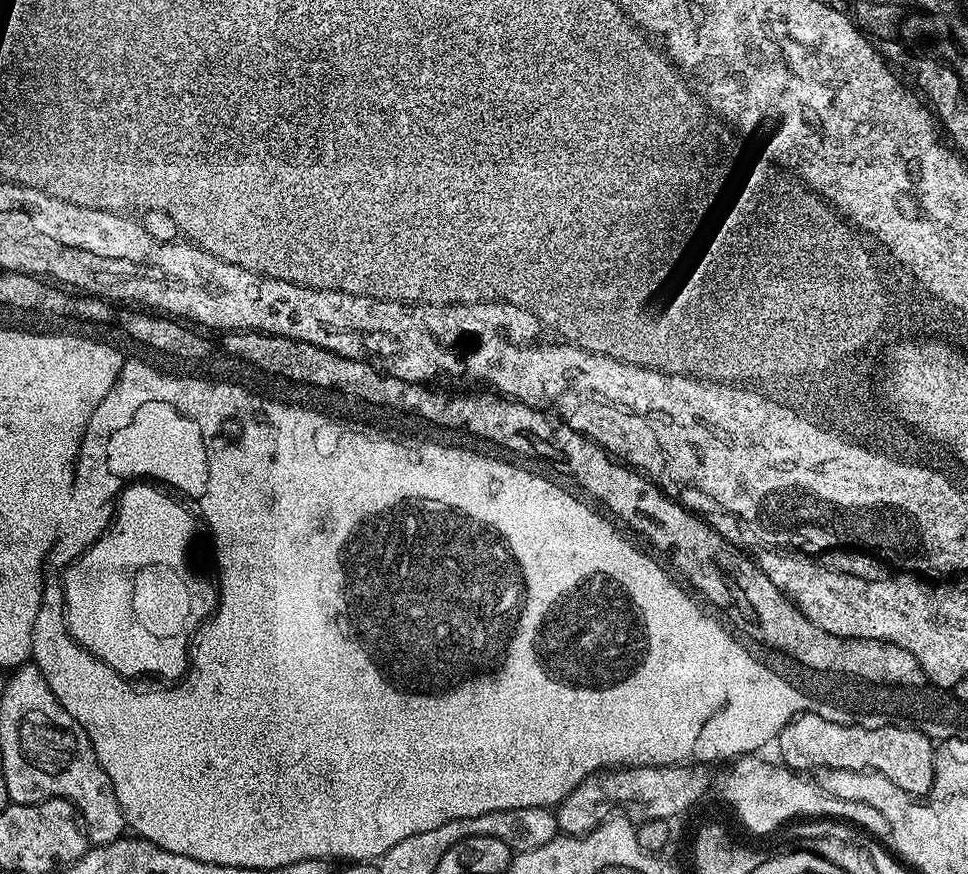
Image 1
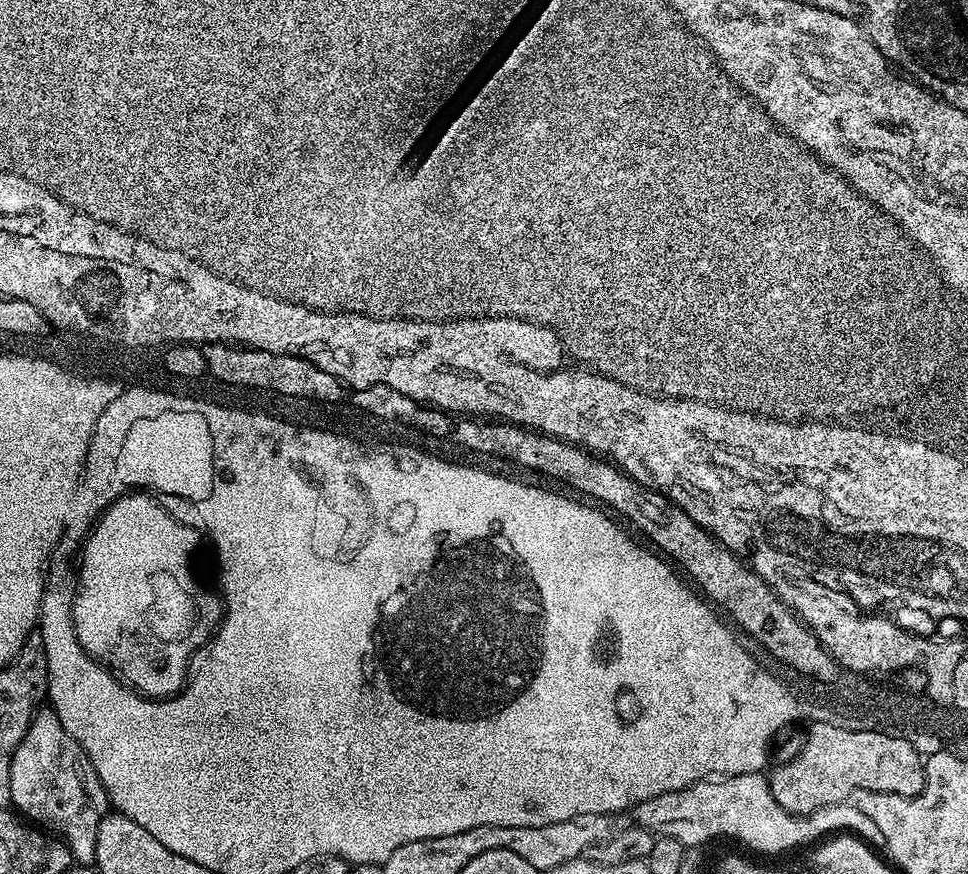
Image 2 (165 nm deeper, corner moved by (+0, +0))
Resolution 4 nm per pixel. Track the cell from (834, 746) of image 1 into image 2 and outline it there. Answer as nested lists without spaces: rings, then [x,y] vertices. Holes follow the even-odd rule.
[[[812,722],[807,725],[808,737],[793,760],[771,769],[768,785],[774,794],[774,802],[792,816],[808,816],[814,810],[822,810],[831,804],[845,803],[853,794],[862,790],[889,792],[899,796],[916,796],[924,788],[924,766],[922,753],[906,738],[894,738],[881,732],[859,732],[847,726],[839,728],[826,722]]]

